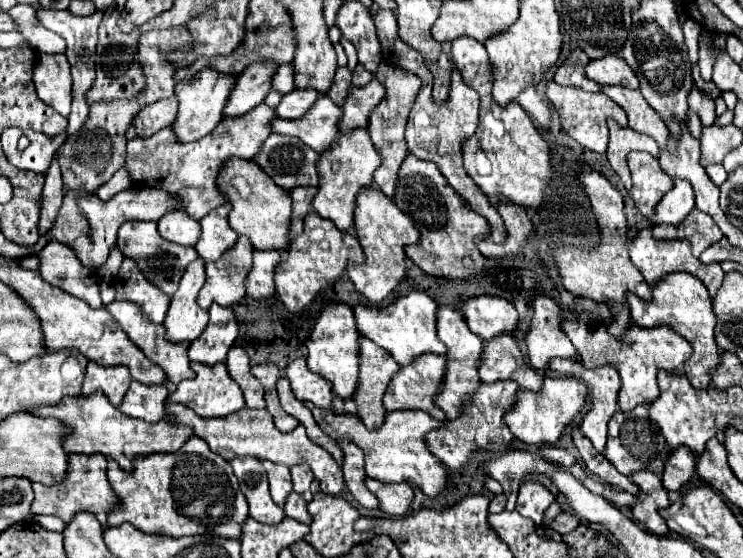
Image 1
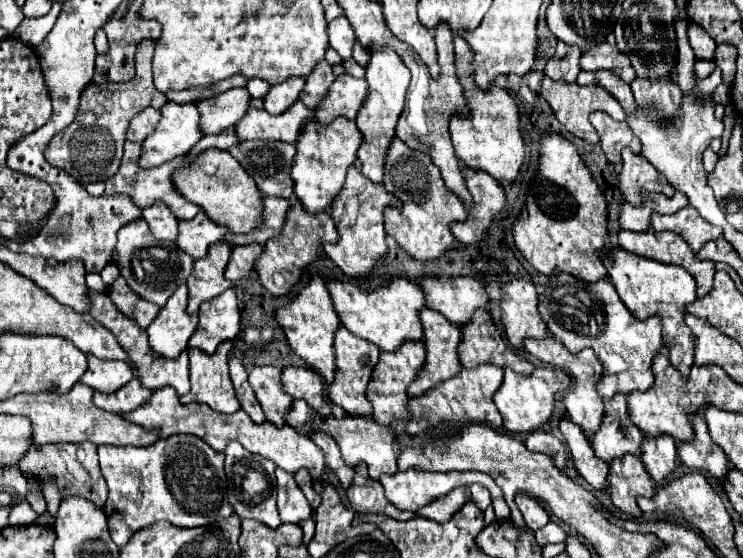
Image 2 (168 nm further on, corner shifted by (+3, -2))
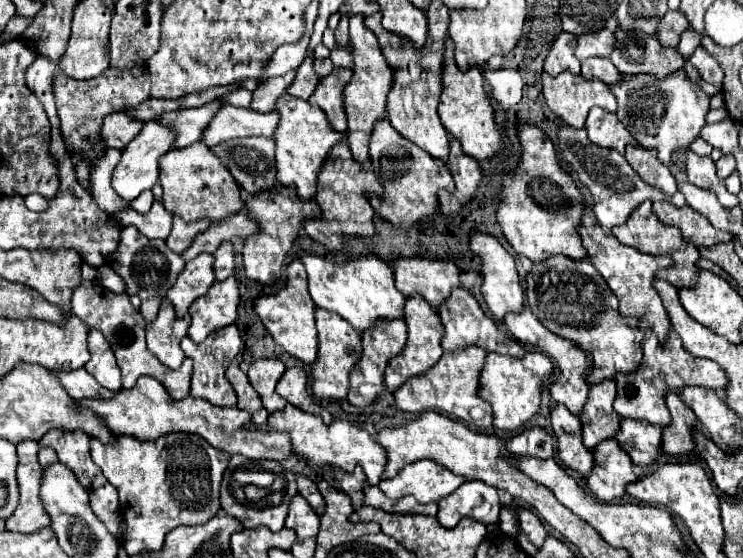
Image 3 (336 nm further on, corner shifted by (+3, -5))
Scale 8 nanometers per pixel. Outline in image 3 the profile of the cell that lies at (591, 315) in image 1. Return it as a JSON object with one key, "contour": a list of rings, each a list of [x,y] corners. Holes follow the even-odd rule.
{"contour":[[[565,255],[549,257],[533,265],[525,283],[525,295],[533,315],[539,317],[539,321],[555,335],[571,339],[583,351],[589,351],[593,359],[587,375],[589,385],[597,385],[603,379],[613,379],[617,371],[631,373],[637,369],[643,357],[643,331],[637,327],[635,317],[619,315],[617,297],[587,259],[573,261]]]}

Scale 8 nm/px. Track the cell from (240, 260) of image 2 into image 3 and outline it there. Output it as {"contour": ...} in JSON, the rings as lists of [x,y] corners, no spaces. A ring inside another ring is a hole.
{"contour":[[[223,241],[219,249],[213,253],[215,263],[213,263],[213,273],[217,281],[225,281],[229,275],[235,271],[235,249],[231,241]]]}

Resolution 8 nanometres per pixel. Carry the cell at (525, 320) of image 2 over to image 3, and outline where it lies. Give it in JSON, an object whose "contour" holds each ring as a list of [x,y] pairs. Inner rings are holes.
{"contour":[[[471,231],[469,249],[471,249],[473,255],[477,255],[481,259],[481,279],[483,279],[481,295],[483,295],[487,307],[491,309],[493,317],[495,319],[503,319],[505,313],[509,313],[509,311],[521,311],[523,309],[523,301],[525,301],[523,289],[521,289],[521,279],[517,275],[513,257],[503,249],[503,245],[495,237],[491,237],[487,233]]]}

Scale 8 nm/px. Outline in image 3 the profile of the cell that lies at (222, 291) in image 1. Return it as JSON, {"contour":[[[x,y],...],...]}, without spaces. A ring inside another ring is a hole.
{"contour":[[[201,253],[191,263],[185,265],[185,269],[179,273],[173,289],[169,289],[167,299],[173,303],[175,313],[187,315],[189,305],[207,293],[207,289],[213,285],[213,255]]]}

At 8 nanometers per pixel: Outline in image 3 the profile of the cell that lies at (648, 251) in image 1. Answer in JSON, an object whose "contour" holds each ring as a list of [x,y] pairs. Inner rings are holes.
{"contour":[[[643,201],[631,215],[629,215],[629,221],[625,221],[625,225],[617,225],[611,229],[613,235],[625,243],[625,245],[631,245],[639,251],[645,251],[645,253],[659,253],[659,255],[669,255],[673,257],[673,267],[669,269],[663,269],[661,273],[657,273],[657,279],[663,279],[663,281],[669,281],[673,283],[675,287],[693,287],[697,283],[697,267],[695,267],[695,261],[699,259],[699,251],[689,245],[689,241],[685,241],[683,233],[673,227],[673,225],[661,225],[661,221],[657,221],[657,217],[653,215],[651,211],[651,203],[649,201]]]}

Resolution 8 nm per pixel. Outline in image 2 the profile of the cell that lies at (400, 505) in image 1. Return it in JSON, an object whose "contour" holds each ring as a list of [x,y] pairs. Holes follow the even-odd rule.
{"contour":[[[405,470],[405,472],[397,472],[393,476],[381,476],[379,482],[383,484],[385,488],[385,496],[387,500],[397,506],[399,510],[411,510],[411,512],[417,512],[421,506],[425,506],[427,502],[431,502],[435,496],[441,496],[441,494],[447,494],[451,492],[453,488],[459,488],[459,486],[469,486],[469,484],[481,484],[485,486],[489,492],[491,492],[491,498],[493,498],[493,508],[495,508],[495,514],[497,518],[505,520],[509,518],[509,508],[503,500],[503,494],[501,494],[501,488],[495,484],[495,480],[483,472],[423,472],[423,470]]]}

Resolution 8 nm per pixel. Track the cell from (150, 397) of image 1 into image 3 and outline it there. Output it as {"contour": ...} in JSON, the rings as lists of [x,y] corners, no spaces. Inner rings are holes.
{"contour":[[[83,367],[73,373],[53,373],[73,399],[109,399],[115,391],[103,389]]]}

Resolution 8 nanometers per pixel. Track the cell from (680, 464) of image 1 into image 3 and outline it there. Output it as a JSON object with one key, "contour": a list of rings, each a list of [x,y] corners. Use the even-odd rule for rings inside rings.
{"contour":[[[621,419],[615,441],[625,449],[625,453],[629,453],[635,465],[651,465],[659,457],[661,429],[657,425],[649,425],[649,421]]]}

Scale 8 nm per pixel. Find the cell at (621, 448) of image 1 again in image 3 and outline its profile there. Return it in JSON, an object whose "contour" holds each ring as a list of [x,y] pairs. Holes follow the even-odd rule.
{"contour":[[[605,379],[597,385],[591,385],[585,409],[579,413],[583,443],[587,449],[593,449],[605,439],[615,437],[621,417],[613,409],[615,401],[615,381]]]}

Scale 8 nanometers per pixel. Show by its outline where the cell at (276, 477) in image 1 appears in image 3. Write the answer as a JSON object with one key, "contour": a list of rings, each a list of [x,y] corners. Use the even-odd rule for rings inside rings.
{"contour":[[[297,495],[291,501],[289,515],[285,519],[285,527],[295,531],[297,541],[317,537],[317,533],[319,533],[319,517],[313,513],[313,509],[309,509],[309,503],[305,499],[301,499],[301,495]]]}

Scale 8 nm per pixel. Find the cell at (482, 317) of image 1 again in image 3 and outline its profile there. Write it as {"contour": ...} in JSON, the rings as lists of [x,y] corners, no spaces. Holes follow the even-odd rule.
{"contour":[[[411,257],[411,259],[395,259],[391,261],[395,285],[411,297],[413,293],[421,293],[431,307],[439,307],[449,293],[459,287],[459,269],[445,259],[427,259],[427,257]]]}

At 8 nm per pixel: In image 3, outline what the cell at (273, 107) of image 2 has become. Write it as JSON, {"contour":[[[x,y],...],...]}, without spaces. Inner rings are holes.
{"contour":[[[289,71],[281,77],[271,77],[271,79],[265,79],[257,85],[257,89],[253,91],[253,99],[251,99],[251,105],[249,109],[257,109],[261,113],[269,113],[275,109],[275,101],[281,93],[285,93],[285,89],[293,83],[293,77],[295,77],[295,71]]]}

